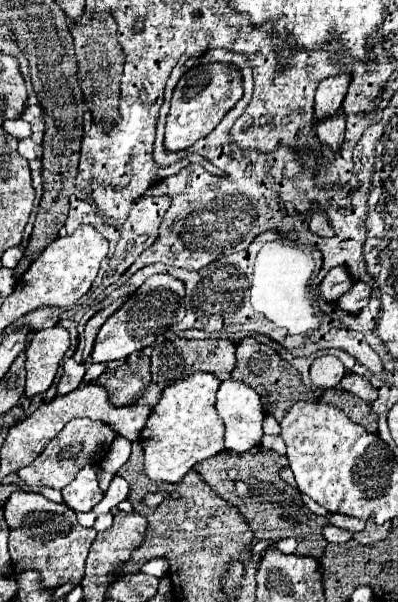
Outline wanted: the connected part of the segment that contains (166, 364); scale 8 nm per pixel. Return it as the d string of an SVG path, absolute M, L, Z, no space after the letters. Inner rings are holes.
M174 339L162 347L156 347L152 351L152 365L150 365L150 373L152 373L152 381L146 389L146 393L136 401L138 405L148 405L148 407L156 407L160 401L160 395L166 387L174 385L180 379L186 379L188 375L196 373L196 371L204 371L204 373L214 373L214 377L218 377L220 381L226 381L236 365L236 357L234 357L236 345L228 339L204 339L204 341L188 341L188 339Z

